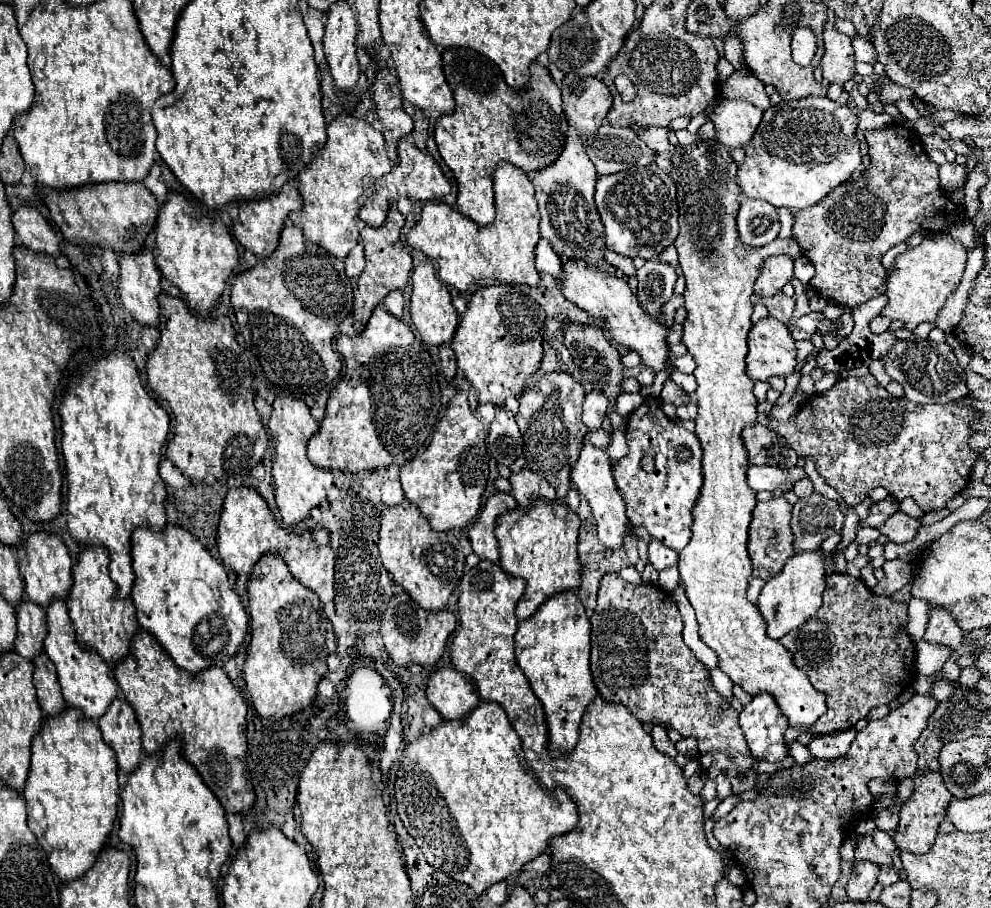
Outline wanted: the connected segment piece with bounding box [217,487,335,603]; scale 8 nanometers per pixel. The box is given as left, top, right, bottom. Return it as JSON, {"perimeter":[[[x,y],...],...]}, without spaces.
{"perimeter":[[[239,487],[229,489],[223,499],[223,511],[219,519],[219,531],[217,531],[217,547],[223,563],[229,563],[229,567],[237,575],[249,575],[253,565],[261,559],[263,553],[273,551],[283,557],[283,561],[289,565],[291,573],[303,581],[305,587],[313,589],[323,603],[333,601],[335,587],[333,587],[333,567],[335,567],[335,555],[327,545],[317,545],[311,533],[297,535],[291,529],[279,525],[273,519],[271,509],[267,507],[265,499],[259,495],[253,487]]]}

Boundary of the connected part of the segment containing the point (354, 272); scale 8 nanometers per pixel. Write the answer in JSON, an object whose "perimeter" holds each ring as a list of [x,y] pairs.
{"perimeter":[[[359,241],[355,245],[355,249],[351,249],[351,253],[345,257],[345,271],[347,275],[353,279],[353,277],[359,277],[359,273],[363,271],[365,267],[365,257],[363,257],[363,243]]]}

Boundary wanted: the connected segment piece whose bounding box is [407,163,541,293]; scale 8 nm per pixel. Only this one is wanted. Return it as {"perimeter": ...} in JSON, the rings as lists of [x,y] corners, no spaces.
{"perimeter":[[[499,163],[493,175],[493,191],[495,191],[495,211],[497,217],[493,223],[479,227],[473,223],[473,219],[461,215],[457,209],[441,203],[441,201],[429,201],[423,205],[421,219],[415,223],[415,227],[407,233],[409,245],[415,249],[421,249],[435,265],[437,273],[443,283],[453,285],[461,293],[481,287],[481,285],[513,285],[513,283],[525,283],[531,287],[537,287],[541,283],[539,273],[535,269],[535,255],[533,249],[539,241],[539,211],[537,201],[533,197],[533,185],[529,177],[511,163]]]}

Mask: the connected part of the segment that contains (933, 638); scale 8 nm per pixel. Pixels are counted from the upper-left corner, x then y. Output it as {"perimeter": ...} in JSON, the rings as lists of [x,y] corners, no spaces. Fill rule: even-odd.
{"perimeter":[[[931,609],[923,641],[945,645],[953,655],[963,645],[963,631],[957,627],[955,619],[945,609]]]}

